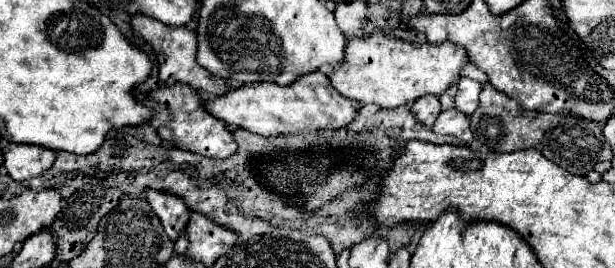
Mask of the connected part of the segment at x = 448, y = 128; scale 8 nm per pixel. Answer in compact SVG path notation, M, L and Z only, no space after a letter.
M457 108L451 110L443 110L433 128L435 134L447 134L447 136L455 136L459 140L463 140L467 146L473 142L473 134L469 130L469 116L465 116L463 112L457 112Z

